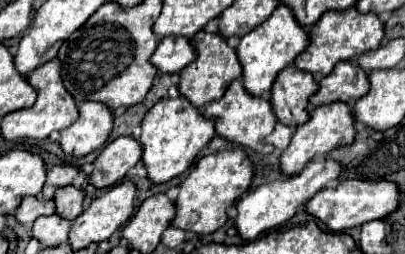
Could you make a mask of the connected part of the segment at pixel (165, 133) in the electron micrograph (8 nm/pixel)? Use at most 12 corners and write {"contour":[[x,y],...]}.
{"contour":[[186,99],[144,117],[142,165],[152,183],[184,173],[214,137]]}

